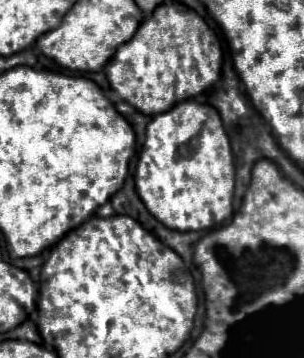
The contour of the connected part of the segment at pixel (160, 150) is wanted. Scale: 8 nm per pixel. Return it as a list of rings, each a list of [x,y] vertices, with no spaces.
[[[183,100],[183,102],[177,102],[171,110],[157,114],[147,124],[147,140],[145,140],[145,150],[141,148],[141,154],[139,154],[139,162],[135,170],[135,186],[147,210],[161,224],[179,232],[205,230],[205,228],[223,224],[233,216],[233,206],[231,206],[233,184],[235,184],[235,168],[233,168],[229,138],[213,106],[199,104],[195,100]]]

